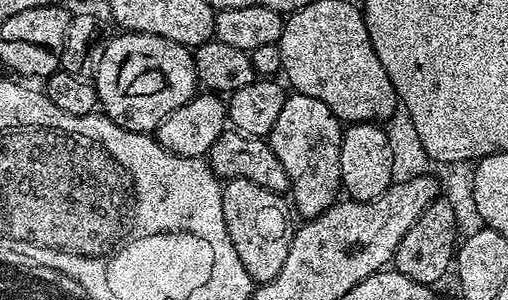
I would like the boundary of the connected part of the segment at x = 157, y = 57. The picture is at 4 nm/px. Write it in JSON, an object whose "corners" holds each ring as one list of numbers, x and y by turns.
{"corners":[[126,30,118,33,103,45,103,53,98,64,94,65,93,83,99,95,99,108,102,115,108,116,117,126,130,132,154,133,162,120,177,106,185,106,197,92,195,79,195,58,192,49,181,46,177,42,169,42,169,38,161,38,153,34,141,34]]}

